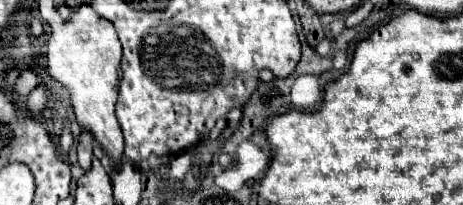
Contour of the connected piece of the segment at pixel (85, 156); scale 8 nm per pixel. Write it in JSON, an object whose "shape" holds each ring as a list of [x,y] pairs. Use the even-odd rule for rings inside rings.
{"shape":[[[82,131],[78,143],[78,165],[82,167],[82,171],[90,171],[92,167],[92,137],[86,131]]]}

